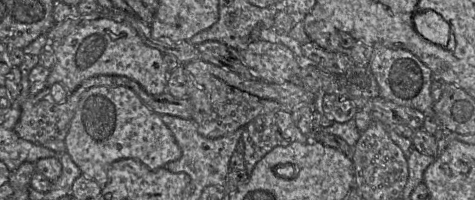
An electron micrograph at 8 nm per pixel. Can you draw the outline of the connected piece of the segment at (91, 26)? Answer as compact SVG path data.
M101 17L75 29L63 38L49 42L55 54L55 63L50 69L46 86L51 87L57 102L65 101L54 90L62 85L64 92L71 94L85 80L98 75L118 75L135 80L152 95L167 91L169 70L164 62L163 53L146 45L136 31L126 23L109 17Z

